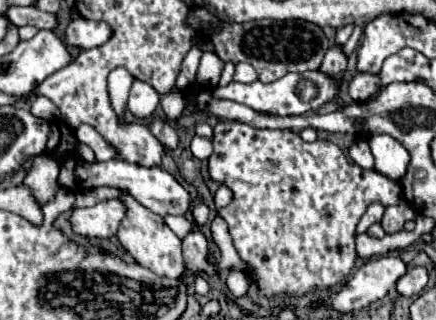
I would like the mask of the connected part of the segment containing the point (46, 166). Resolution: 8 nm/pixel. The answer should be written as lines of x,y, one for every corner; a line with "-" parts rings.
39,154
39,156
33,156
33,164
25,174
21,186
27,186
35,202
43,206
51,202
59,190
57,174
59,174
59,162
51,158
51,154

